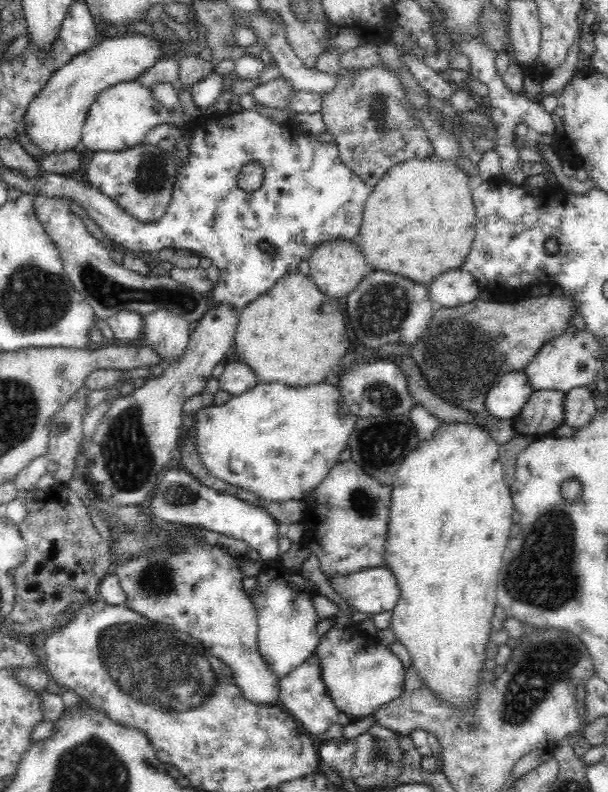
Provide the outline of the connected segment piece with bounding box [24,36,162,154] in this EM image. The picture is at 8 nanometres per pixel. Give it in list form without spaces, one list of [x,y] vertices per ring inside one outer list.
[[[148,36],[106,38],[92,50],[88,49],[86,54],[74,56],[56,69],[28,105],[24,118],[28,140],[32,140],[46,154],[72,150],[80,144],[82,127],[97,94],[115,84],[138,79],[156,64],[156,58],[162,58],[162,40]]]

